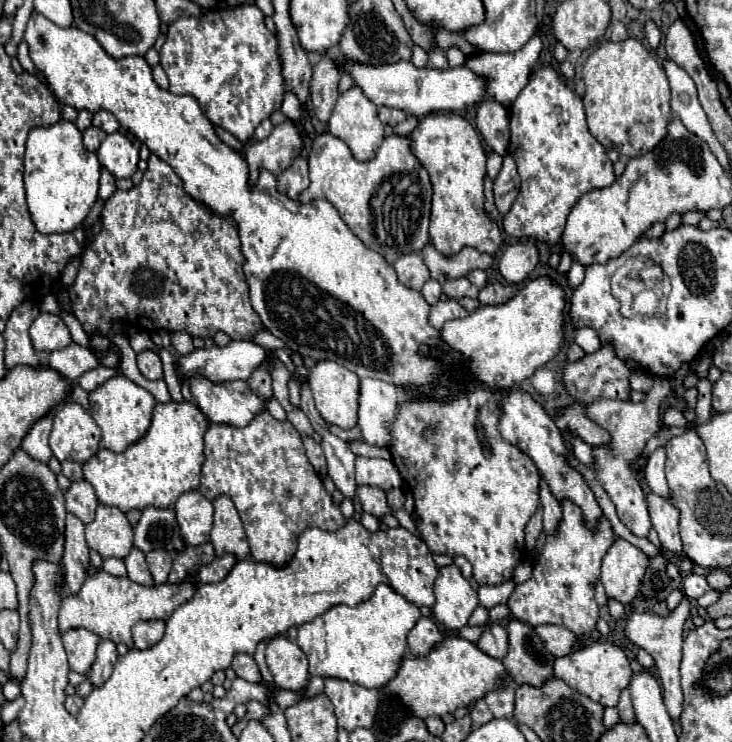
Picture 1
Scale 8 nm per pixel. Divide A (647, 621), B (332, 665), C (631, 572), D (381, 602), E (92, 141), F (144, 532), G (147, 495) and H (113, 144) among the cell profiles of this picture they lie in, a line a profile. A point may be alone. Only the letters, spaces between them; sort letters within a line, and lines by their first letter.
A
B D
C
E
F
G
H

